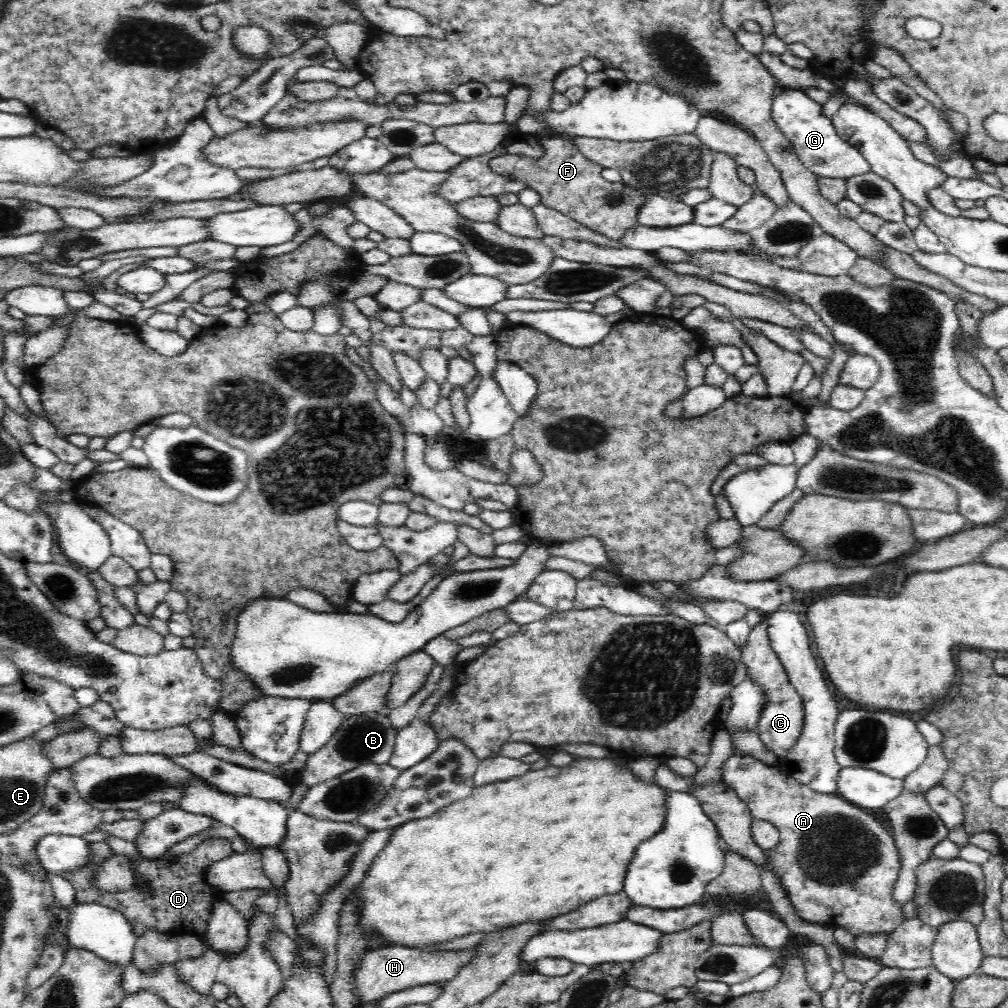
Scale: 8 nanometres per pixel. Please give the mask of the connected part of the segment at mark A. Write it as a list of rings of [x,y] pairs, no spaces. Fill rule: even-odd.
[[[733,755],[723,769],[723,782],[748,806],[753,819],[771,822],[779,830],[779,843],[768,857],[798,916],[826,928],[845,928],[853,934],[892,932],[906,921],[903,904],[892,897],[902,861],[894,837],[868,814],[838,794],[822,794],[796,781],[784,766],[768,766],[749,755]]]

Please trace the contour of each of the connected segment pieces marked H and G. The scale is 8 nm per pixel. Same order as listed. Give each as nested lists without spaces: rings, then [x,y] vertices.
[[[476,944],[474,948],[458,950],[458,952],[453,950],[426,952],[425,950],[416,950],[402,945],[374,948],[366,954],[366,958],[362,958],[360,968],[354,972],[352,991],[360,999],[360,1004],[364,1004],[413,986],[452,980],[456,973],[471,961],[478,947],[479,944]]]
[[[779,88],[772,99],[771,117],[792,143],[800,162],[819,177],[848,179],[870,171],[871,166],[860,151],[850,146],[837,133],[832,119],[822,113],[822,104],[802,91]]]

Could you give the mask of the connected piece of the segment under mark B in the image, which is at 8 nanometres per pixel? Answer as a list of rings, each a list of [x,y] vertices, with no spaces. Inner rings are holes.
[[[370,711],[349,715],[324,749],[309,754],[307,766],[298,771],[296,779],[292,782],[302,781],[312,788],[320,782],[338,778],[350,770],[355,770],[365,763],[387,764],[395,750],[397,731],[392,727],[386,713]]]

